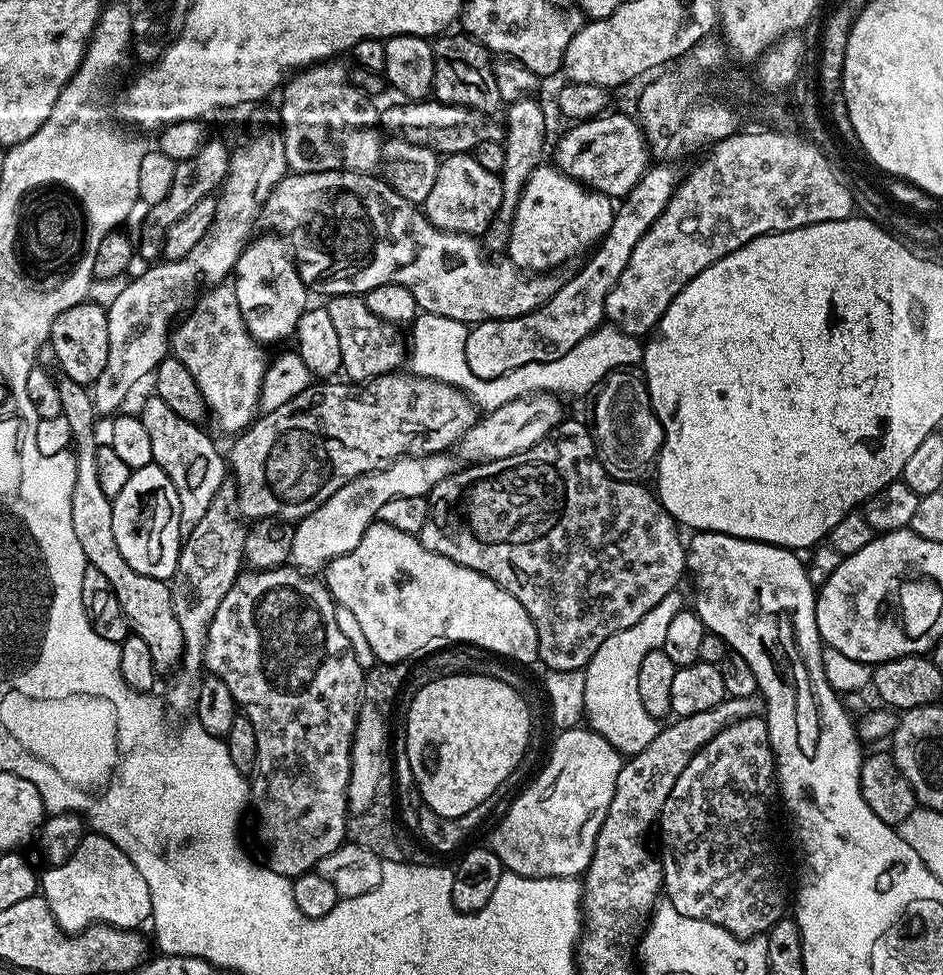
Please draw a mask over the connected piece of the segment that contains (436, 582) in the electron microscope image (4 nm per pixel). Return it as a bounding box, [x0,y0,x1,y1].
[322,523,539,665]

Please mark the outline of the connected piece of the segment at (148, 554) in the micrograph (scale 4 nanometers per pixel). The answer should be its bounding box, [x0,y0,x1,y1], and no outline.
[112,462,182,581]

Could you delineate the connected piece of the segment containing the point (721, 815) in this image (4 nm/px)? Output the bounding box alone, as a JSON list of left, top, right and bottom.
[658,717,785,938]

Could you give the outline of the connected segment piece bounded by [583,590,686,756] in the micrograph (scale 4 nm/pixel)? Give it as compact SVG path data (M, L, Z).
M677 590L666 594L654 610L646 610L634 626L626 626L626 630L618 630L618 634L610 634L598 650L594 650L594 658L590 658L584 673L584 714L587 727L591 728L606 742L610 742L621 755L629 756L640 753L654 742L654 738L662 729L662 724L655 716L646 712L642 706L642 697L638 694L638 666L642 666L642 658L655 648L663 648L666 642L668 624L686 607L683 591Z

